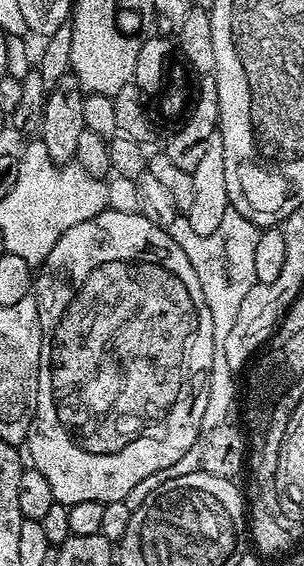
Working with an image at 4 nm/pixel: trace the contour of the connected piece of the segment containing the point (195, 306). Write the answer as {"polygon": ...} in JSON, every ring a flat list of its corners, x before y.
{"polygon":[[106,209,102,214,94,216,90,221,82,221,82,225,74,225,70,229,66,229,66,233,62,233,62,237,58,237,54,249,50,249,46,261,39,268,38,274,34,279,34,294,36,296,36,304,40,310,42,349,40,350,40,368,38,369,38,401,36,402,36,412,32,418,32,424,28,430,26,448,28,447,28,455,32,458,29,459,31,466,38,468,42,473,42,477,46,477,46,481,50,481,50,493,54,493,56,502,65,505,71,505,78,501,98,501,99,503,107,504,127,500,129,498,128,494,130,494,139,483,146,482,151,475,160,475,166,472,168,468,177,466,177,464,181,462,179,459,182,458,191,447,193,450,201,438,202,428,200,422,206,413,206,401,210,397,210,369,214,369,214,324,210,321,210,308,206,306,206,293,202,293,202,285,198,285,198,277,194,273,194,265,190,265,190,261,186,261,186,253,182,253,182,249,178,249,178,245,171,239,165,228,146,221,146,217,137,213,135,210,112,210,113,209]]}

